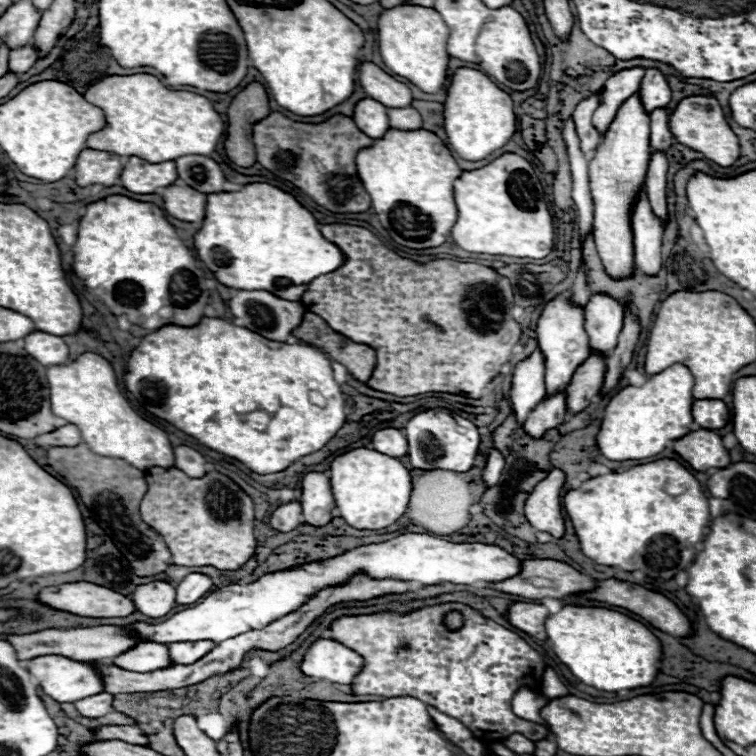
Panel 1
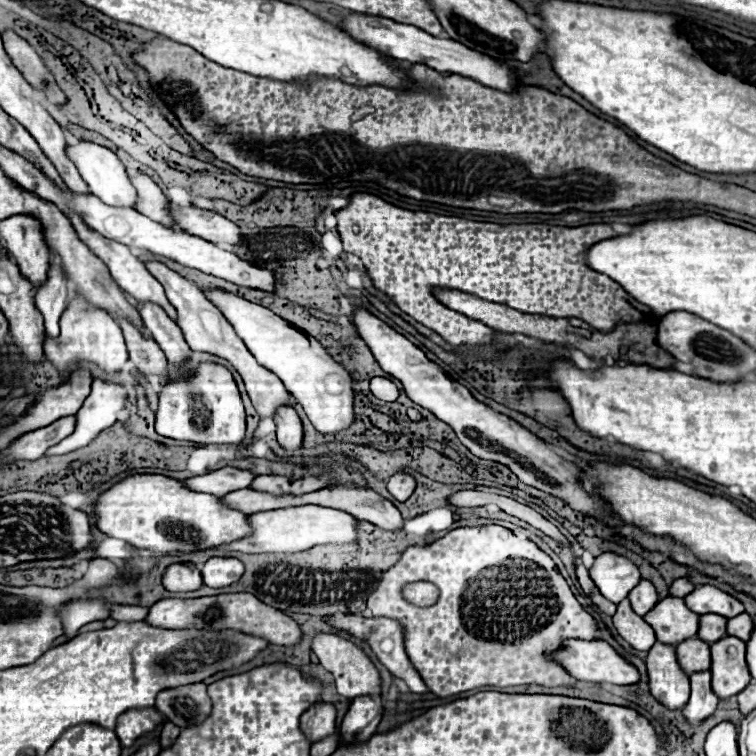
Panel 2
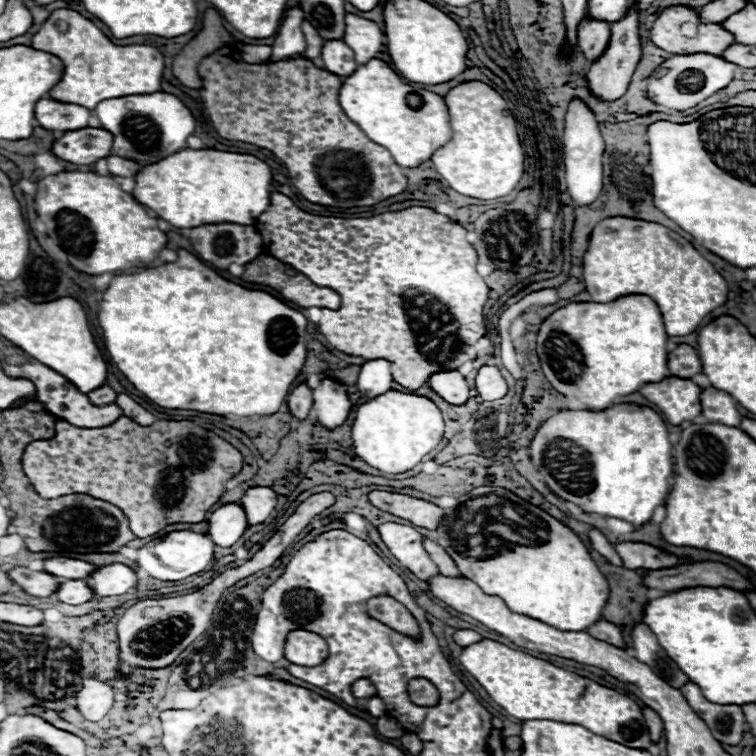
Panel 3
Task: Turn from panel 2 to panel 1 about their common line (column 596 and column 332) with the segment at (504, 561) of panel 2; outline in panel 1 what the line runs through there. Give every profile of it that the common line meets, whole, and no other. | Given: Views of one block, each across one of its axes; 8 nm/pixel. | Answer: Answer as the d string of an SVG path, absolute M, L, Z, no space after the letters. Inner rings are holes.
M438 604L412 614L344 616L332 624L332 638L358 652L366 662L362 674L352 682L354 694L384 698L412 694L424 704L460 720L484 742L504 740L514 732L538 742L548 734L544 726L518 718L510 706L518 688L535 684L535 690L540 689L546 662L518 634L484 618L466 604ZM450 610L462 612L462 628L448 630L444 626L444 616Z

